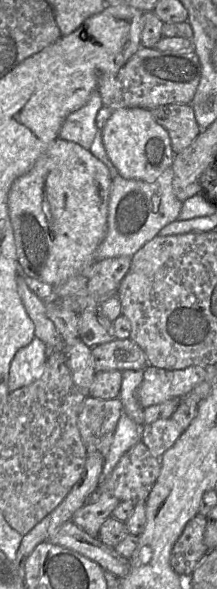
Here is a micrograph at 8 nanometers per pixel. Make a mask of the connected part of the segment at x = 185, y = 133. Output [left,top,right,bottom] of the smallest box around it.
[149,104,201,155]

